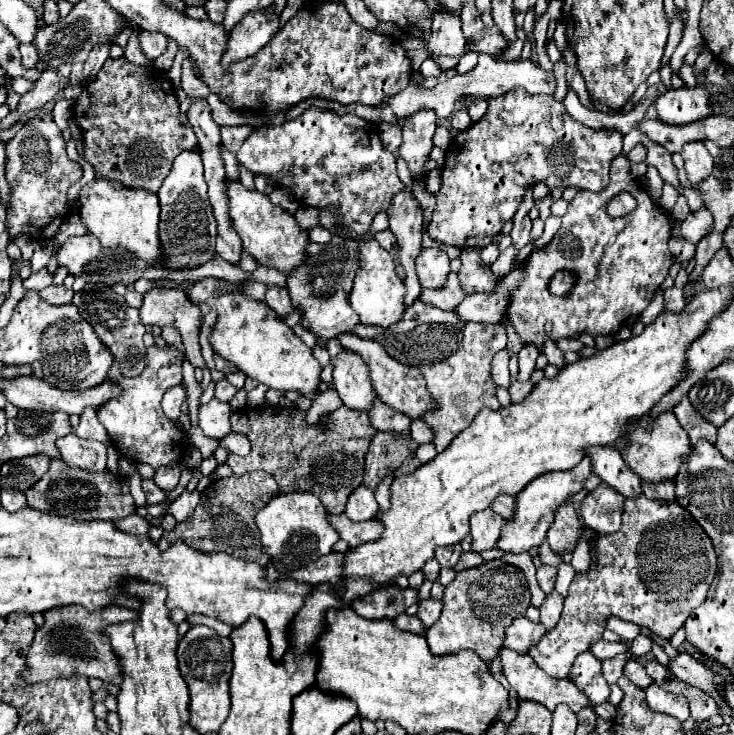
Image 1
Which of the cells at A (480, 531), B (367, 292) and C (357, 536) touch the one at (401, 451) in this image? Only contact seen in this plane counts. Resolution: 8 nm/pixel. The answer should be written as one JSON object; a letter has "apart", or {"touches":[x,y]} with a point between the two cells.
{"A":"apart","B":"apart","C":"apart"}

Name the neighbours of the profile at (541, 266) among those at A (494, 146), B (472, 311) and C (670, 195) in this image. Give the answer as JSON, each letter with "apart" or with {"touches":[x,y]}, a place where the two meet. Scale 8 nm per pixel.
{"A":{"touches":[609,178]},"B":{"touches":[510,290]},"C":{"touches":[661,206]}}

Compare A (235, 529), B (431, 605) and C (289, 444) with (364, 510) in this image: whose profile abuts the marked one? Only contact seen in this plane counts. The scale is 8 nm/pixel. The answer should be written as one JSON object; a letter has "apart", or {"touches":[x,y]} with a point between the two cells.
{"A":"apart","B":"apart","C":{"touches":[349,495]}}

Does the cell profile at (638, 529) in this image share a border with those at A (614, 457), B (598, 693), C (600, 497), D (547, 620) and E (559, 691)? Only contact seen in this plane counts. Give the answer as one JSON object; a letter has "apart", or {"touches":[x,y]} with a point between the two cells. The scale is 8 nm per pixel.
{"A":{"touches":[634,497]},"B":{"touches":[574,661]},"C":{"touches":[620,524]},"D":{"touches":[558,618]},"E":{"touches":[543,669]}}

